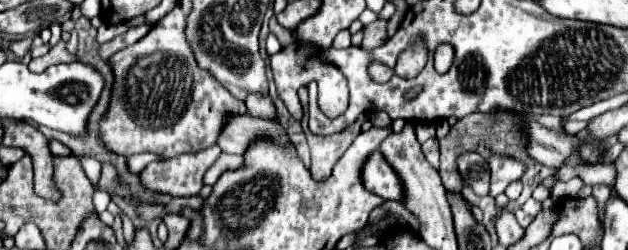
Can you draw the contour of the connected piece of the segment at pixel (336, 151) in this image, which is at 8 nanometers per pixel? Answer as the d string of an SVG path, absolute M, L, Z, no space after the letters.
M304 99L302 103L304 107L304 117L302 117L302 129L306 133L308 145L310 145L310 153L312 153L312 165L310 165L310 173L316 181L324 181L330 177L334 165L338 163L338 159L344 155L344 151L350 147L350 143L354 141L354 137L360 133L360 125L366 119L366 115L362 115L352 127L348 127L346 131L340 131L336 135L314 135L308 129L308 99Z

